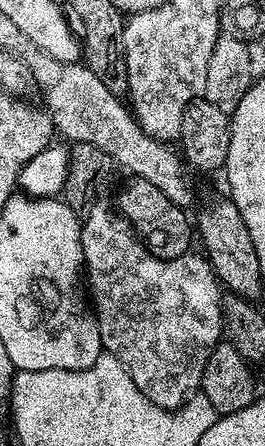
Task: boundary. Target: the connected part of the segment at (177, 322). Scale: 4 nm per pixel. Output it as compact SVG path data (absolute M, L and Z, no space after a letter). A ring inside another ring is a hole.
M92 211L86 214L85 220L82 222L83 230L81 231L85 281L89 286L89 297L93 302L95 315L99 318L99 330L101 331L104 350L106 350L110 356L116 357L116 359L131 372L131 378L137 383L139 390L142 391L150 401L162 406L163 409L170 409L172 411L182 409L186 401L190 401L192 397L200 392L203 383L205 363L209 363L209 355L213 355L213 351L219 346L221 338L224 336L224 290L221 288L219 279L215 276L215 272L213 272L210 267L190 269L190 267L186 265L188 262L183 259L178 261L163 261L160 257L153 255L147 250L146 245L144 245L135 234L135 228L127 222L126 217L122 215L114 216L115 217L106 217L103 213Z

